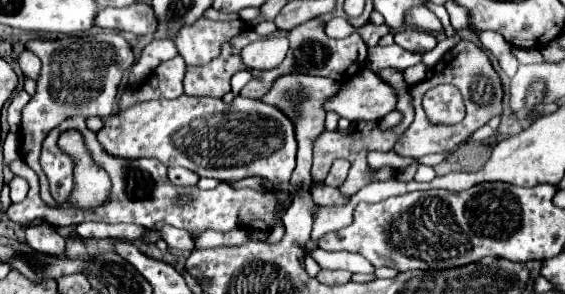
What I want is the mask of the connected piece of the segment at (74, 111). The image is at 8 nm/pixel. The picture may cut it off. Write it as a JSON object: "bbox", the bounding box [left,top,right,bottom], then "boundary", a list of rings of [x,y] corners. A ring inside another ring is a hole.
{"bbox":[21,31,135,207],"boundary":[[[99,31],[83,37],[63,37],[63,39],[31,39],[27,41],[25,49],[35,53],[41,59],[43,67],[37,81],[37,93],[23,109],[21,157],[38,175],[41,183],[41,199],[49,207],[49,201],[53,201],[53,197],[49,195],[49,183],[39,165],[39,153],[45,135],[61,121],[73,115],[109,117],[115,109],[117,87],[125,71],[135,65],[135,55],[129,43],[115,31],[105,33]]]}

